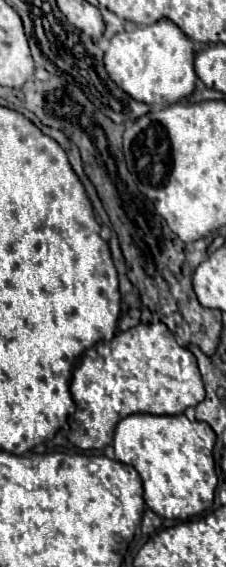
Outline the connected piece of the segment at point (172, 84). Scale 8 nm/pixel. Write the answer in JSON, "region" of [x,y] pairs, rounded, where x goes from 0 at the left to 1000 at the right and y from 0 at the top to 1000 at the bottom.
{"region":[[[739,32],[588,56],[509,60],[465,92],[465,120],[500,145],[588,176],[695,187],[774,183],[854,166],[872,145],[854,106],[854,71],[827,67],[810,53]]]}

